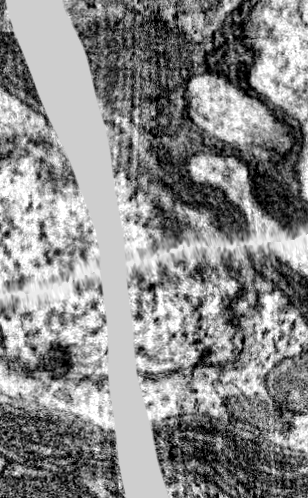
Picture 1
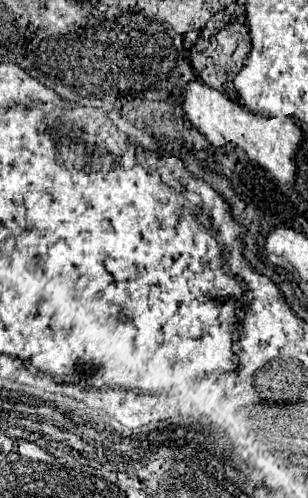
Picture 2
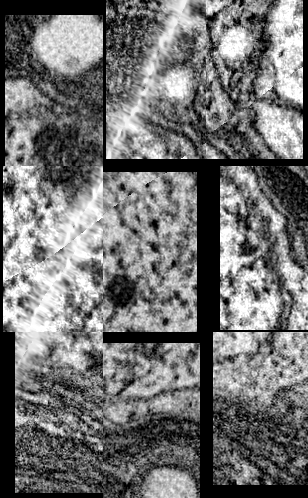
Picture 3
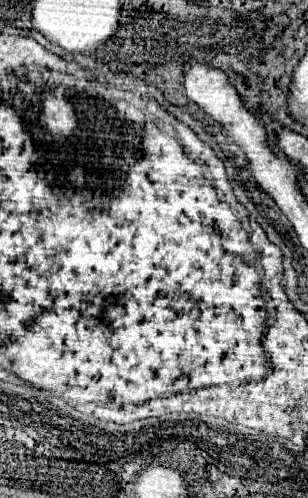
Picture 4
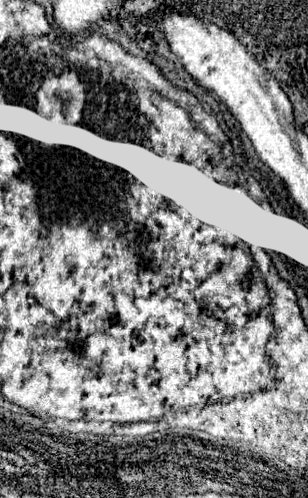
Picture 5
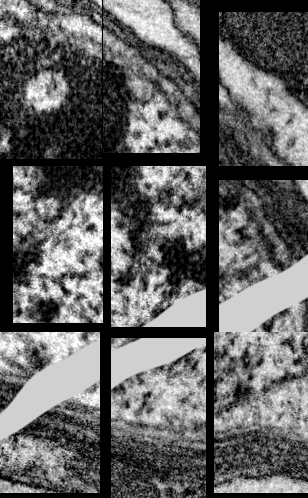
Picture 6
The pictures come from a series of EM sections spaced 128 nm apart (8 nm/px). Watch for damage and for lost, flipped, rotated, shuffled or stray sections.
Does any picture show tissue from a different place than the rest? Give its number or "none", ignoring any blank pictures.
none

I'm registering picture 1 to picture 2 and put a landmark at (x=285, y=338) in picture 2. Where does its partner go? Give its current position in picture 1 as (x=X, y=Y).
(x=307, y=339)

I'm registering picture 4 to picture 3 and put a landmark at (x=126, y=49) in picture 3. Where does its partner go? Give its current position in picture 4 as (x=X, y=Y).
(x=135, y=45)

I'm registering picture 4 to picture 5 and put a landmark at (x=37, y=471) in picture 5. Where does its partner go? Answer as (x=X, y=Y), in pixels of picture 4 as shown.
(x=47, y=450)

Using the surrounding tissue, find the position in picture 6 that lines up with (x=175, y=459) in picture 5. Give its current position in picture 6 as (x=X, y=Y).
(x=201, y=471)

